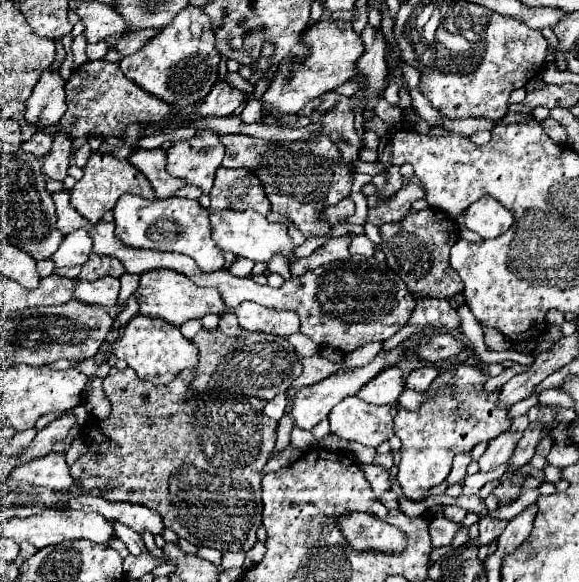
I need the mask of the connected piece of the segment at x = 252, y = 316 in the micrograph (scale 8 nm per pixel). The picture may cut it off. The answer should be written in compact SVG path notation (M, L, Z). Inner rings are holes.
M242 303L238 309L234 309L238 323L246 331L256 331L256 333L272 333L272 335L292 335L298 333L300 321L298 313L294 311L278 311L278 309L268 309L260 307L254 303Z

